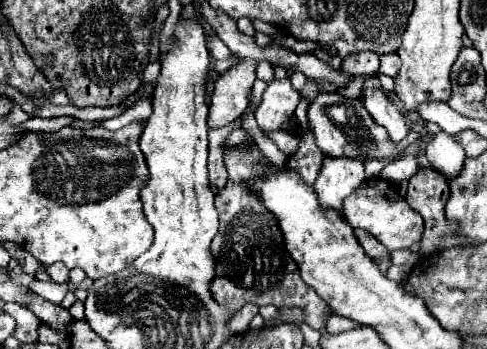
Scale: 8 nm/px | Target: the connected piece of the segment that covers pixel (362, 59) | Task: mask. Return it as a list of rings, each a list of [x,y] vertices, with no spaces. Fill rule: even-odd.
[[[357,51],[355,55],[349,55],[341,69],[353,77],[361,75],[373,75],[379,71],[379,55],[373,51]]]

